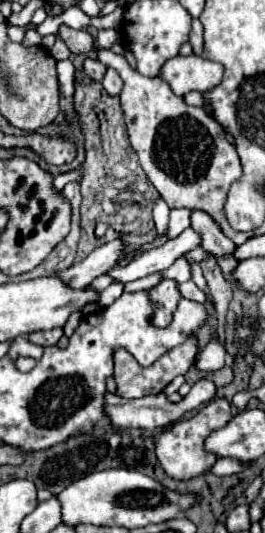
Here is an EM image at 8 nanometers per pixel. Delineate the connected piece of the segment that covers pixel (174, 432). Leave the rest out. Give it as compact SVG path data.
M213 399L195 417L177 421L171 427L163 429L155 439L155 447L157 447L155 453L157 453L157 459L159 459L161 467L163 467L163 471L171 479L181 479L181 481L209 473L209 469L213 467L213 463L219 457L205 451L205 447L203 447L205 439L209 437L209 431L217 431L217 427L225 427L225 423L229 423L231 417L233 417L231 405L225 399Z

